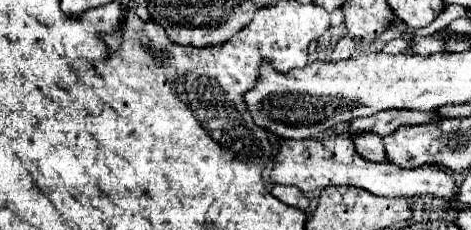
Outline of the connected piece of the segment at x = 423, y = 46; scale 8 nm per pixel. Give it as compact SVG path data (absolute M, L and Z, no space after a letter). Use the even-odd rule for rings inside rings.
M447 35L443 39L433 39L433 37L415 37L415 43L413 43L413 51L417 55L433 55L433 53L439 53L443 51L445 43L455 37L455 35Z

